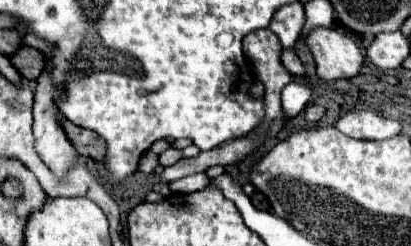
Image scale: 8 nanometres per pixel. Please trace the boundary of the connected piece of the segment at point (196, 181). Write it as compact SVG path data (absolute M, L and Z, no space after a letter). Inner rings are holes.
M192 174L188 178L182 178L180 182L170 184L170 192L174 194L192 194L198 190L204 190L210 184L210 178L206 174Z

